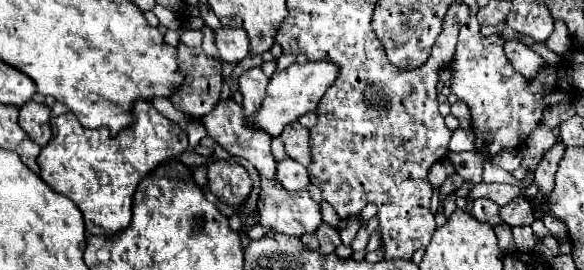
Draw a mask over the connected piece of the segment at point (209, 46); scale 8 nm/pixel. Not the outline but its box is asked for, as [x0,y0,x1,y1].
[203,28,219,58]

